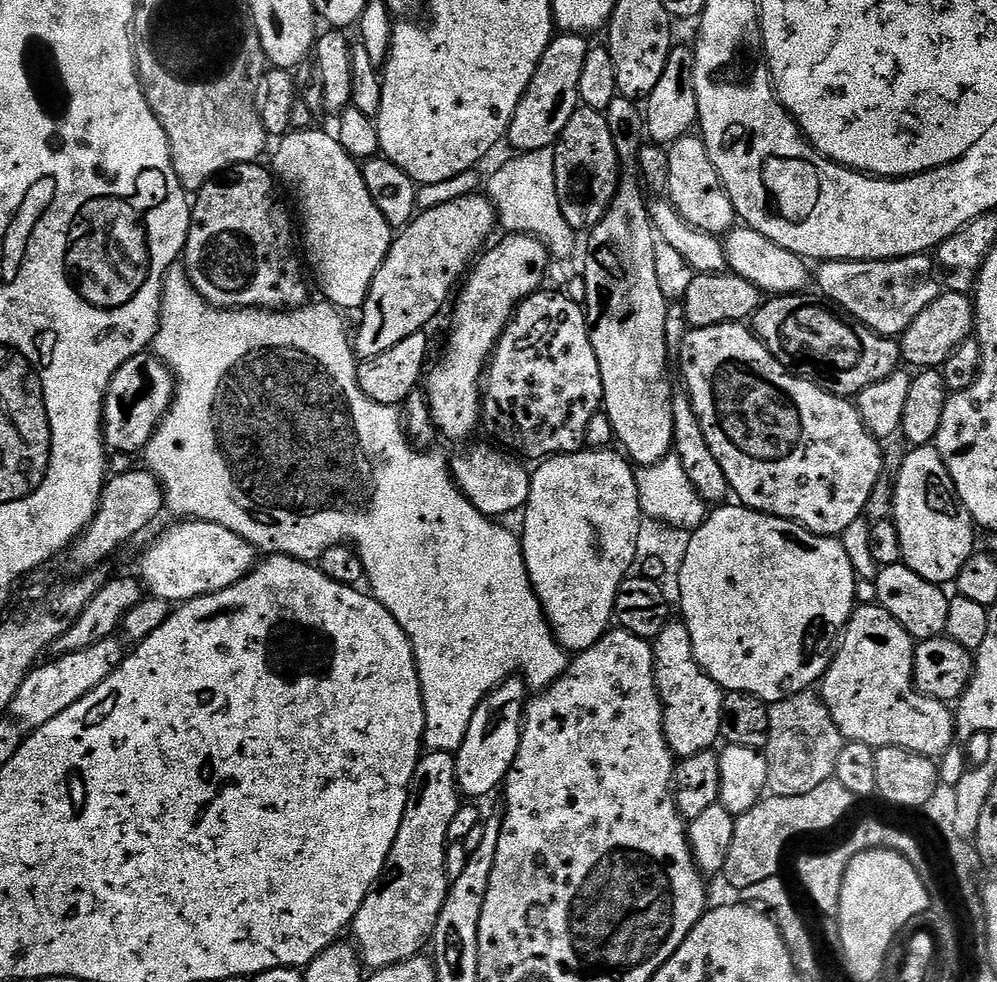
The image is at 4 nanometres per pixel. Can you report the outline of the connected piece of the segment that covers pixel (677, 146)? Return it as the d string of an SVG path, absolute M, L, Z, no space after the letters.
M689 134L678 138L668 148L670 158L670 178L666 182L667 199L690 222L690 226L709 232L712 236L723 237L732 231L738 217L734 210L734 202L730 202L728 192L722 186L722 178L718 178L718 170L714 170L714 162L710 162L710 154L706 154L706 146L699 135Z

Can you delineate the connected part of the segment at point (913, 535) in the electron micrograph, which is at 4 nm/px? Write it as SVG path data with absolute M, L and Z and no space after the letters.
M916 446L905 455L896 482L892 515L903 563L932 584L951 585L974 555L978 532L935 446Z

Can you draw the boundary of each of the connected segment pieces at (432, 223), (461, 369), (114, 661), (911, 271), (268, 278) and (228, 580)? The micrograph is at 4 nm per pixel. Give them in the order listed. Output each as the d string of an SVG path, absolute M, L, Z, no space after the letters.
M484 194L456 196L445 204L436 204L423 212L424 209L413 216L405 228L399 229L378 274L374 274L368 297L364 300L364 307L359 313L360 329L354 332L354 352L360 360L369 360L378 354L386 354L386 350L390 350L390 346L398 346L402 338L410 338L410 334L425 331L429 327L427 324L439 314L440 307L447 302L448 295L450 300L466 269L489 243L488 235L498 228L496 210L492 207L491 200Z
M508 234L504 238L501 244L493 243L467 273L464 289L462 284L460 297L459 292L455 297L456 313L448 336L448 353L426 376L426 397L433 422L437 433L448 440L466 439L476 424L478 428L481 423L482 381L496 343L516 307L543 285L540 283L544 280L544 271L550 265L548 250L536 237Z
M116 638L103 640L94 646L86 646L86 650L56 656L49 664L41 663L33 668L22 686L18 686L18 694L14 694L10 709L11 719L28 730L46 726L46 722L58 718L62 710L70 710L70 706L74 706L83 696L94 691L118 667L126 655L126 648L123 646L125 647Z
M928 254L899 256L896 260L825 260L819 268L820 273L814 276L815 283L820 283L819 291L880 336L903 336L910 322L942 291L938 269Z
M256 162L234 165L227 172L221 172L219 176L214 176L211 180L206 181L201 186L199 192L195 193L194 199L191 201L192 225L188 231L188 241L184 247L182 267L188 273L188 280L192 283L192 288L198 290L201 298L214 308L222 308L225 310L230 308L266 308L269 312L282 312L293 308L302 308L310 300L310 296L308 296L308 284L304 281L305 269L302 267L302 260L298 255L298 240L297 237L296 240L292 237L292 228L294 232L293 217L291 220L288 217L287 210L280 205L280 196L276 193L278 184L274 179L273 173L267 167L264 167L264 169L259 168L260 166Z
M188 518L166 529L160 541L145 550L138 579L148 596L169 602L187 602L234 586L246 578L257 563L257 548L246 542L246 538L234 534L234 530L226 530L226 526L218 526L209 520Z

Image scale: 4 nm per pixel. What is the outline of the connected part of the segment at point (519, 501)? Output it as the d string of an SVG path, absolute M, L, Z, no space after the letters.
M491 443L488 444L480 444L477 448L466 449L457 460L453 459L451 461L450 467L452 469L452 476L455 477L456 484L461 492L463 492L465 498L467 498L480 513L489 518L504 518L500 516L506 515L507 512L519 513L524 505L527 504L532 478L529 469L524 469L523 466L519 464L521 461L517 459L515 455L501 450Z

